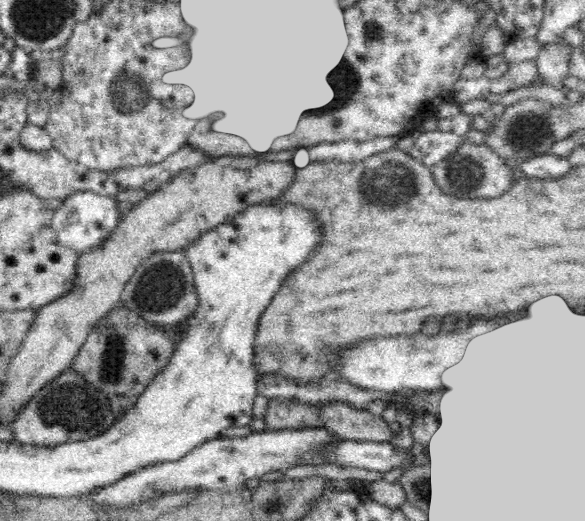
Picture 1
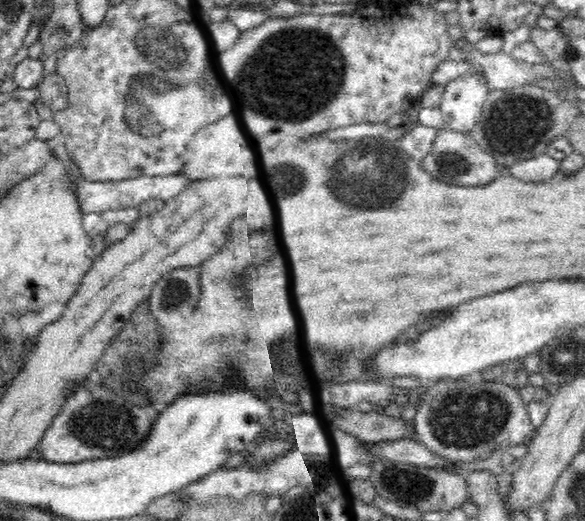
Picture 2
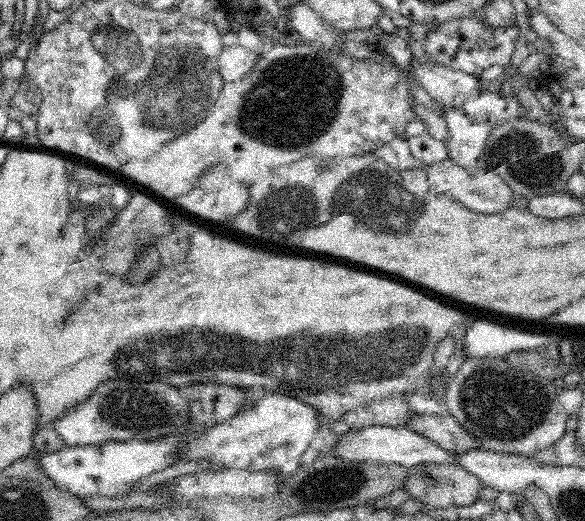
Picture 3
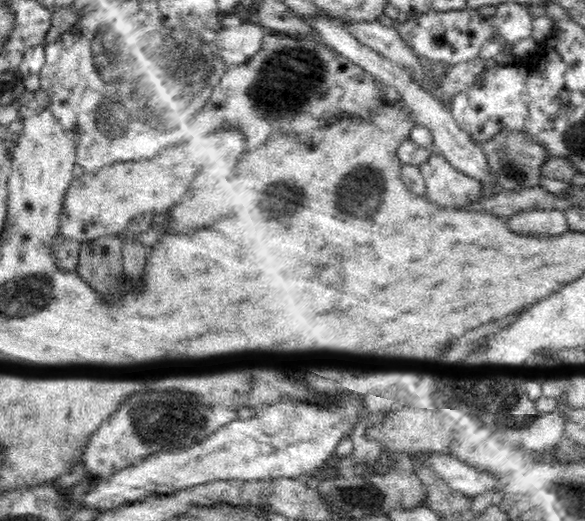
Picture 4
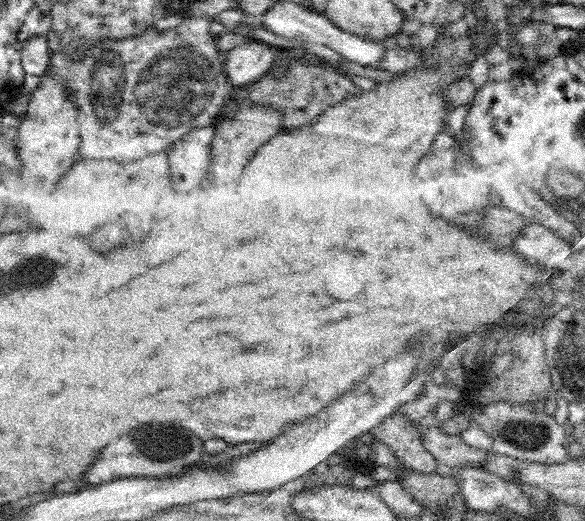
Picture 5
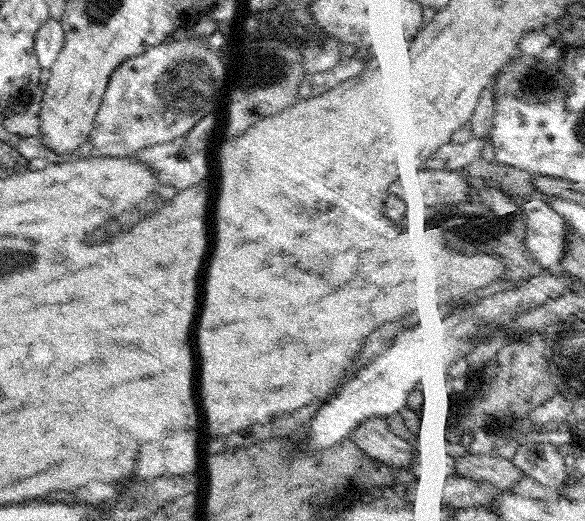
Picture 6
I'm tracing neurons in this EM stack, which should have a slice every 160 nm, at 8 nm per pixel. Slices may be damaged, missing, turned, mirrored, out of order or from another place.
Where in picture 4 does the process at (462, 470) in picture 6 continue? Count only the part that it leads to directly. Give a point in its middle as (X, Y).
(410, 430)

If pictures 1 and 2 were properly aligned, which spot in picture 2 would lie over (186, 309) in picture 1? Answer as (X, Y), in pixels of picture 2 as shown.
(200, 321)

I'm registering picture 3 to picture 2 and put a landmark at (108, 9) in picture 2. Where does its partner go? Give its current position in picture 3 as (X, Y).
(78, 6)

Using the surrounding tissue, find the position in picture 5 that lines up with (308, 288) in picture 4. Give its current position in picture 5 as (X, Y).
(327, 280)

